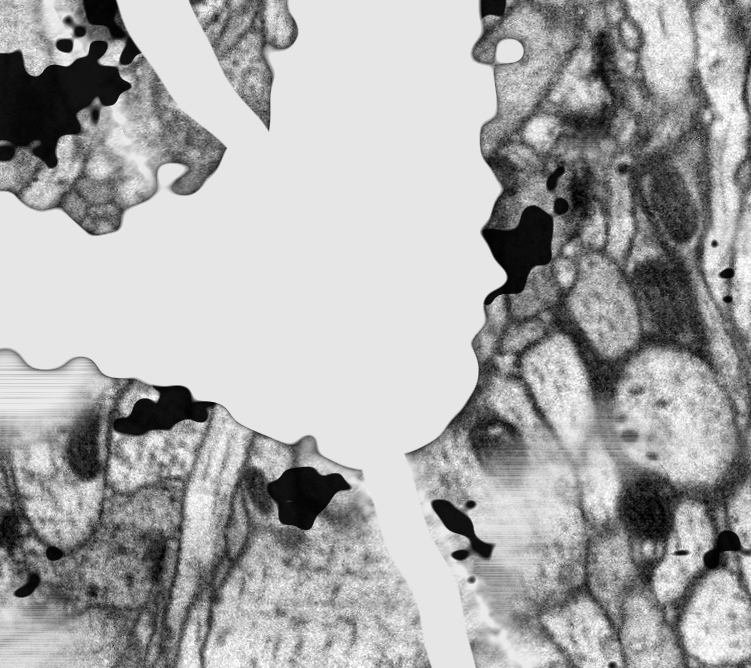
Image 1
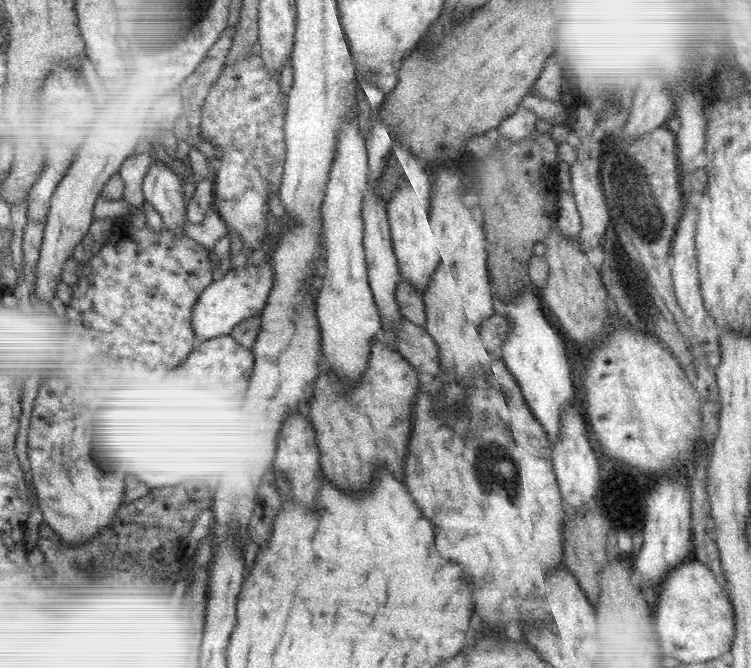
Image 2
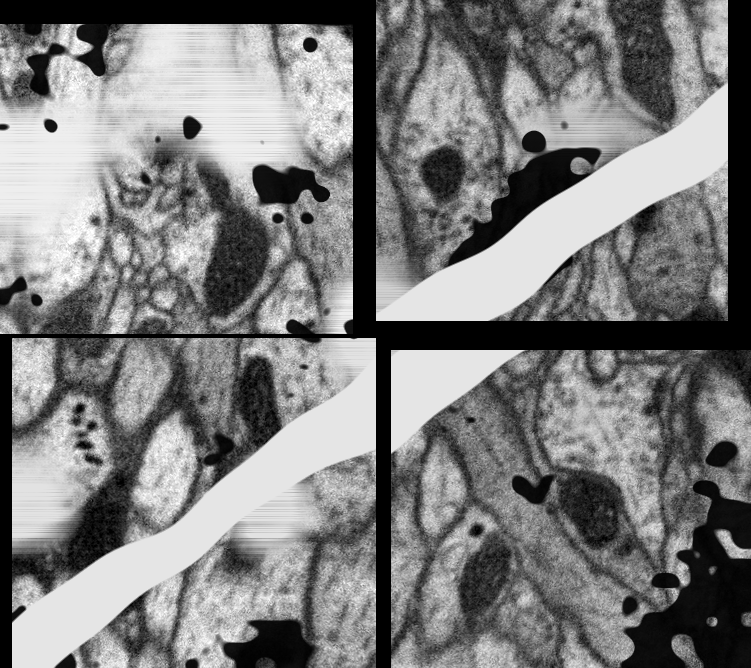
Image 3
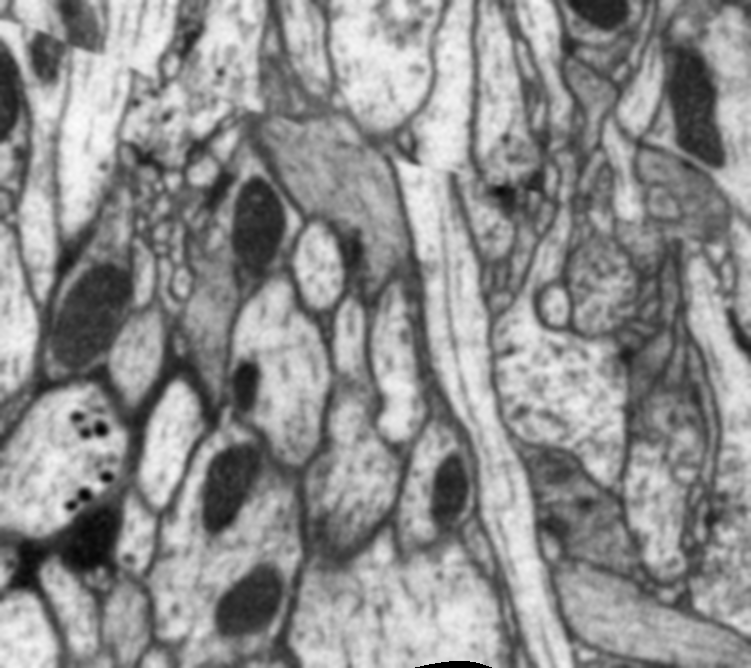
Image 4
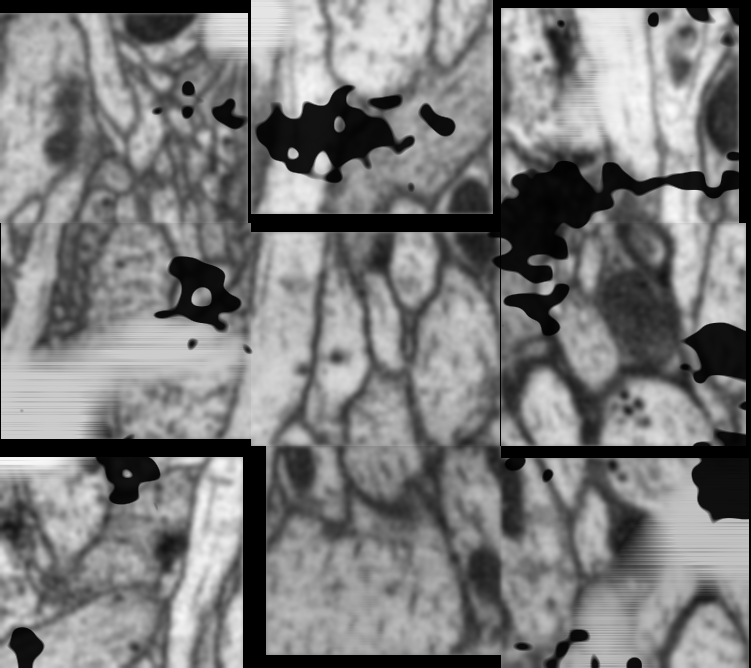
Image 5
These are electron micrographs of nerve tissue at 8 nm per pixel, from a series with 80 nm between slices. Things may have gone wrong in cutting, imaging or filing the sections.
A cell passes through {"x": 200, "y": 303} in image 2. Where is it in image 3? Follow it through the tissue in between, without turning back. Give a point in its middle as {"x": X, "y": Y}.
{"x": 602, "y": 359}

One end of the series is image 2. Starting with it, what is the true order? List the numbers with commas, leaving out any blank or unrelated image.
2, 1, 5, 4, 3

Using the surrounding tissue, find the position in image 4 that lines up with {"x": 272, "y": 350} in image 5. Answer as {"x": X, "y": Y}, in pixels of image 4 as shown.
{"x": 462, "y": 336}

